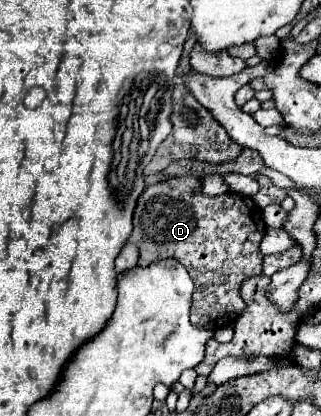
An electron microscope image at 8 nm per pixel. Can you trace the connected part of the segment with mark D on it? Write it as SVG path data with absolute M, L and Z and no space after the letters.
M191 175L173 177L145 187L137 201L133 233L127 241L139 247L139 265L149 265L163 257L179 259L195 283L191 323L197 329L217 331L231 325L247 307L239 287L245 279L257 277L263 271L259 243L265 231L267 227L261 209L253 205L251 197L233 191L209 197L201 191L199 177Z

